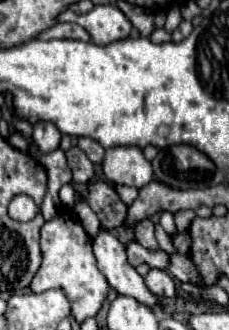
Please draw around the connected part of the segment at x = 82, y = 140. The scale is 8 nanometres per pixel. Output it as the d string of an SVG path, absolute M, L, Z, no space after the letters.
M79 137L79 139L77 139L77 145L87 153L87 157L89 157L93 163L101 163L101 161L103 161L105 149L103 149L97 141L93 141L93 139L89 139L89 137Z

